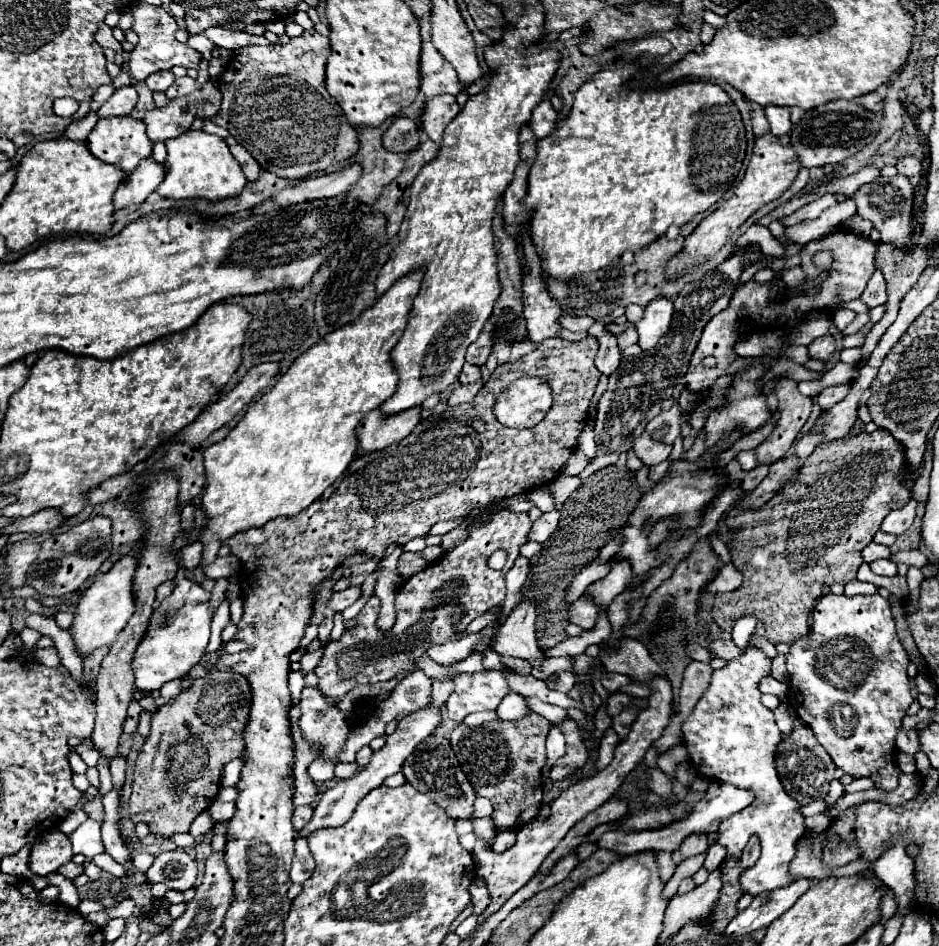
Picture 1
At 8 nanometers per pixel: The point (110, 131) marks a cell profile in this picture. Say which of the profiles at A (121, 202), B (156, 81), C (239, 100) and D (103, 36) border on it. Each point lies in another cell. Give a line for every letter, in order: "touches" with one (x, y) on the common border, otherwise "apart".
A: touches (137, 165)
B: apart
C: apart
D: apart

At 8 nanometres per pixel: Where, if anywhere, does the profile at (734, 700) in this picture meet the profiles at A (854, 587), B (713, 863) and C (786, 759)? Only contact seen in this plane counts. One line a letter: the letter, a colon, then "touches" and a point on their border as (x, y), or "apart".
A: apart
B: touches (725, 850)
C: touches (779, 776)

